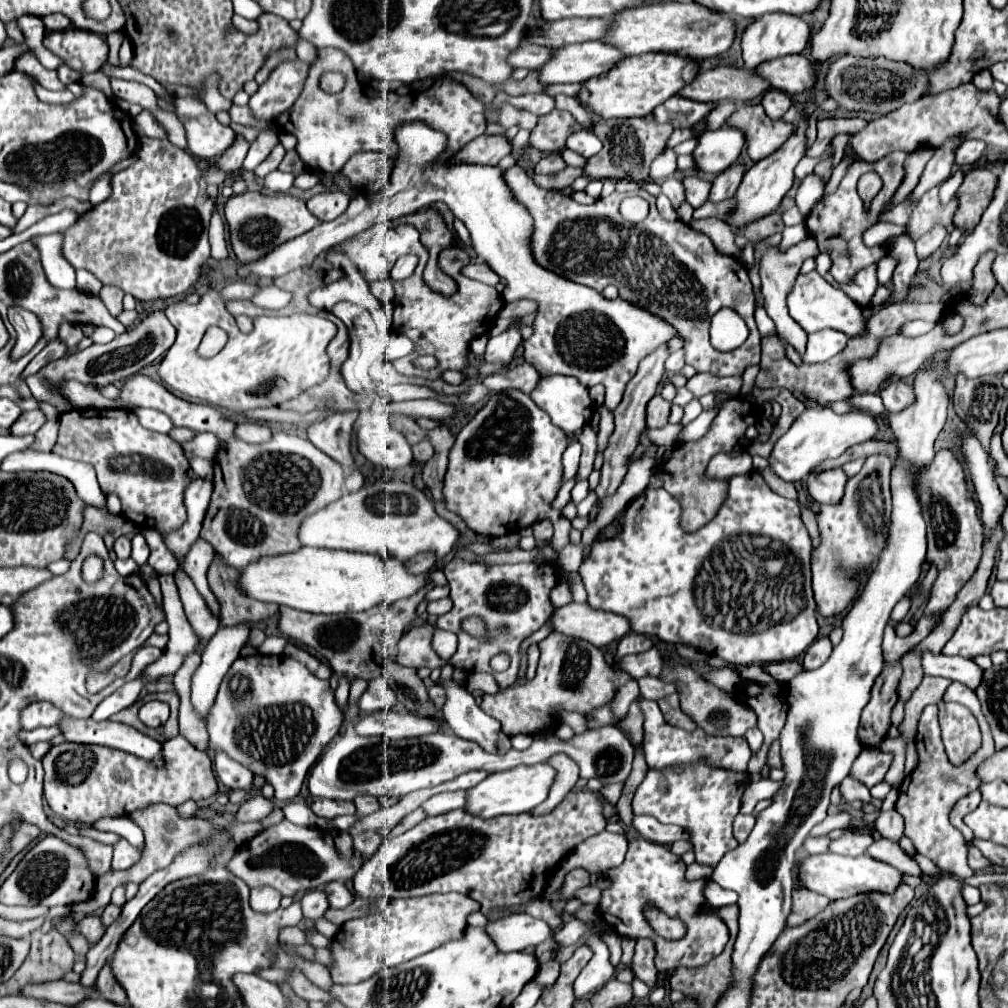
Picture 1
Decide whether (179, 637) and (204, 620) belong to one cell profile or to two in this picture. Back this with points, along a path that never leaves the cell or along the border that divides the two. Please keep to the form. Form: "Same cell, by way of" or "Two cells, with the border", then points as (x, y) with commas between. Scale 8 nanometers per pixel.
Two cells, with the border (182, 602), (185, 616), (188, 618), (190, 625), (192, 625), (192, 629), (195, 629), (196, 635), (200, 637), (200, 645), (196, 649), (197, 654)

